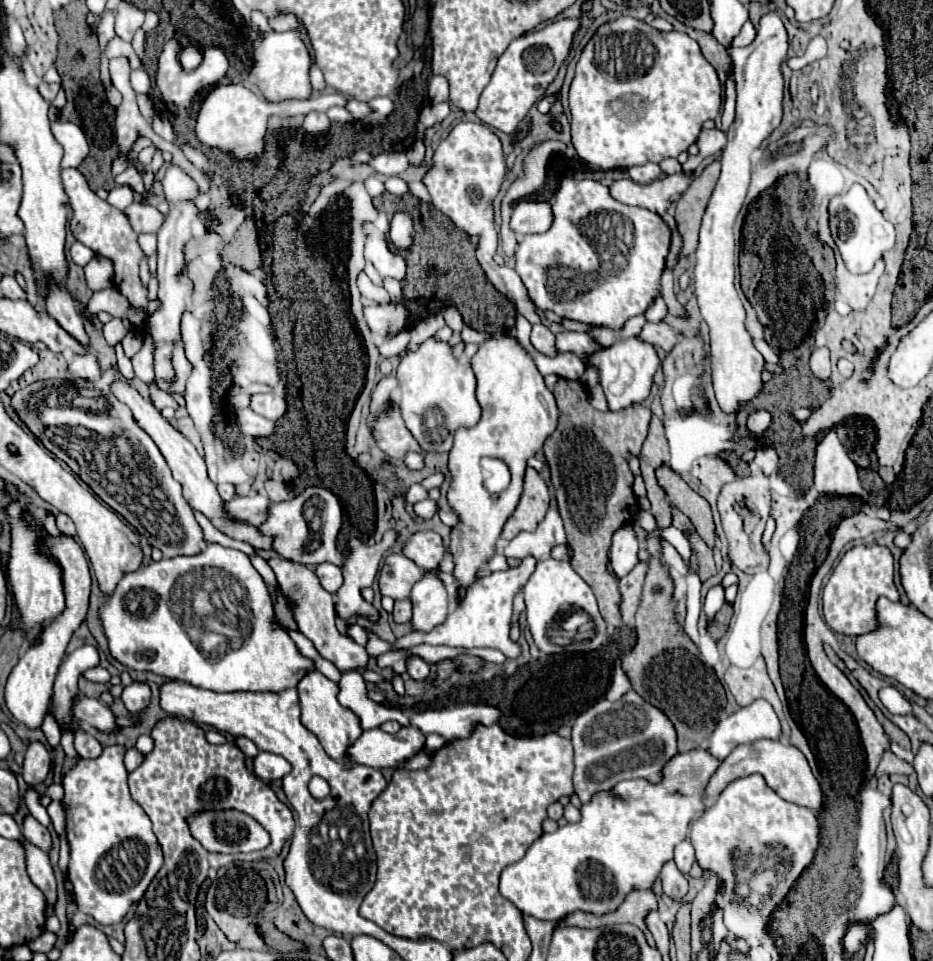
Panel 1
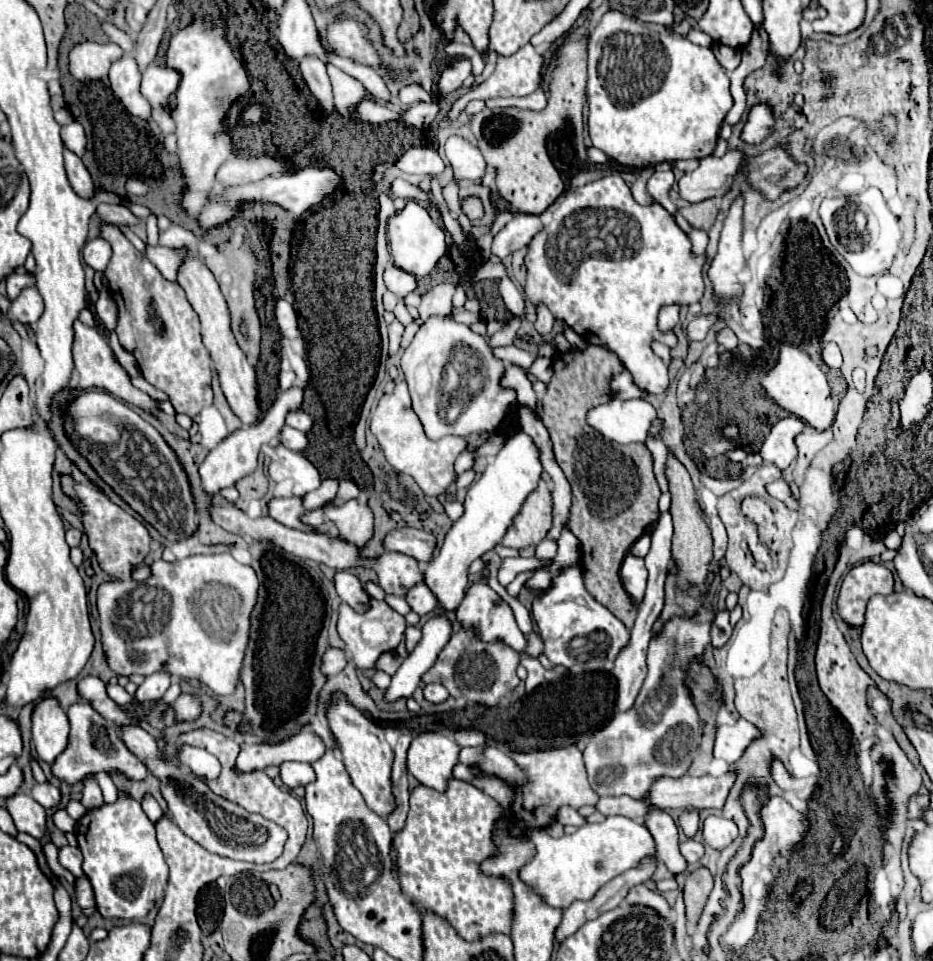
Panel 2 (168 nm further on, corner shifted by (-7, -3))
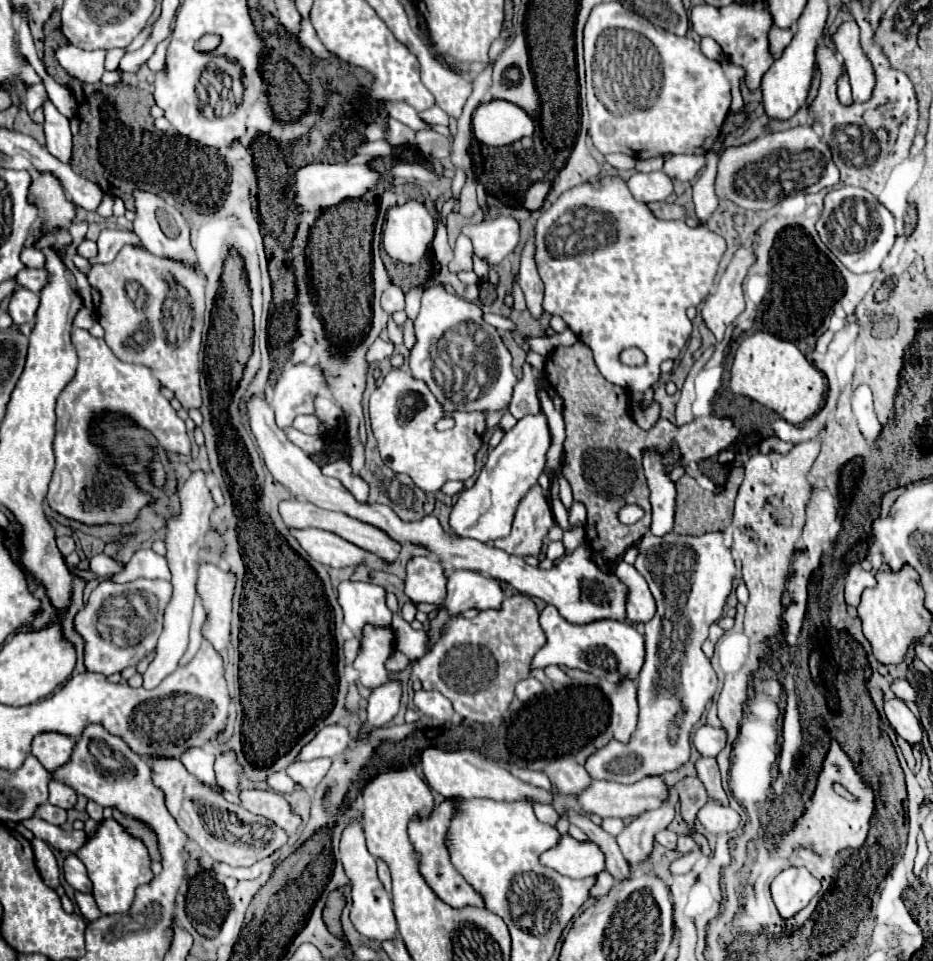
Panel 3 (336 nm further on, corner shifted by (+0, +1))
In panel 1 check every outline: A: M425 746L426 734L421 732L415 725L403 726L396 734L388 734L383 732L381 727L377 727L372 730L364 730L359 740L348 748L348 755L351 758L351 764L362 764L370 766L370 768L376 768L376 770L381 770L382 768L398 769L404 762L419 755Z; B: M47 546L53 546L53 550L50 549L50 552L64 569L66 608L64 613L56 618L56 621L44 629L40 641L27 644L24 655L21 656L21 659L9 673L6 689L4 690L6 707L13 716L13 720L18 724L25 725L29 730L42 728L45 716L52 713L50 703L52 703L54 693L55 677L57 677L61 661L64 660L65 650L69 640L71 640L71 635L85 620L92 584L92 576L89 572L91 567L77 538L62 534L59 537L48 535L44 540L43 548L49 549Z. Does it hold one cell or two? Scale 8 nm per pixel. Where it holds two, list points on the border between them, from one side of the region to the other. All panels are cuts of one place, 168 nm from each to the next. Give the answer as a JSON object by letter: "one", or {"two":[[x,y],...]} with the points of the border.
{"A":"one","B":"one"}

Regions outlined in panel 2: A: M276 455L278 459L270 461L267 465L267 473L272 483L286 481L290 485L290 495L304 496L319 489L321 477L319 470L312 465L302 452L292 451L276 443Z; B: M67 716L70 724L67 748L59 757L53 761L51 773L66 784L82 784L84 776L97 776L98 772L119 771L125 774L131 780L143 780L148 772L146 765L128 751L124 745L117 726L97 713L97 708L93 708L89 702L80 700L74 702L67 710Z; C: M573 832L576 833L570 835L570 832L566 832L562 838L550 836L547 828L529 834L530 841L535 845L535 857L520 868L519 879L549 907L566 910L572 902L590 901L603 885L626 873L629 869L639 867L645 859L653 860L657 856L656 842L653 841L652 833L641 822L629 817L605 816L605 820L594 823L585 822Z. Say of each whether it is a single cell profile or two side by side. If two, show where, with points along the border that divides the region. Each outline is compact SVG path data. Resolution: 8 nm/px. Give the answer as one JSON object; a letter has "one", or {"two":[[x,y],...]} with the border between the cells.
{"A":"one","B":"one","C":"one"}

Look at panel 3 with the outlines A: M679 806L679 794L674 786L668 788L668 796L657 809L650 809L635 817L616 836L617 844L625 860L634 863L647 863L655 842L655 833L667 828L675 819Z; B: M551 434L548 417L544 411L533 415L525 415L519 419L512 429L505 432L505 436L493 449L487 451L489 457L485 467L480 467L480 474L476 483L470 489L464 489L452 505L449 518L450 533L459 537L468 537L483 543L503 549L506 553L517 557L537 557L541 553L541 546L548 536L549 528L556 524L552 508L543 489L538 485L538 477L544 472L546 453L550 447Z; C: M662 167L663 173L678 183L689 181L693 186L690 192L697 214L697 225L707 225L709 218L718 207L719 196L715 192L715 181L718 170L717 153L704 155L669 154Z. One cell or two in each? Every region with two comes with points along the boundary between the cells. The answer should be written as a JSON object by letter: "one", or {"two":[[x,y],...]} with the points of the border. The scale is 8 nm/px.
{"A":"one","B":{"two":[[536,484],[516,505],[510,531],[505,536],[499,537],[492,542]]},"C":{"two":[[706,156],[704,167],[692,183]]}}

